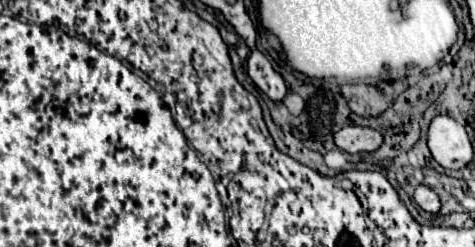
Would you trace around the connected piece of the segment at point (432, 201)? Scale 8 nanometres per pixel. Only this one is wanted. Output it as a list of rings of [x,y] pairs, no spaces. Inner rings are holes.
[[[417,186],[415,188],[415,194],[413,194],[413,198],[415,198],[415,202],[423,208],[423,210],[427,210],[427,212],[437,212],[439,210],[439,198],[437,198],[437,194],[429,188],[429,186]]]

